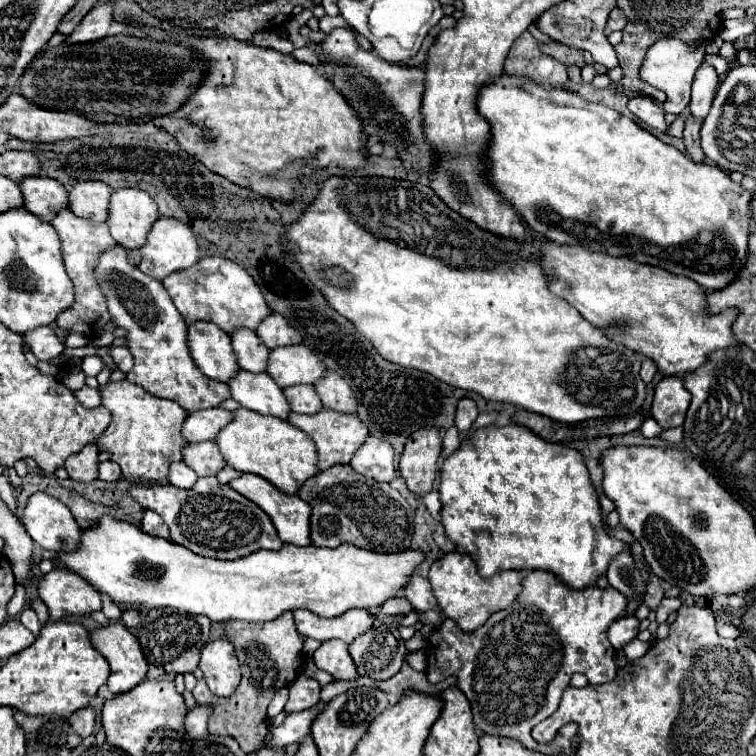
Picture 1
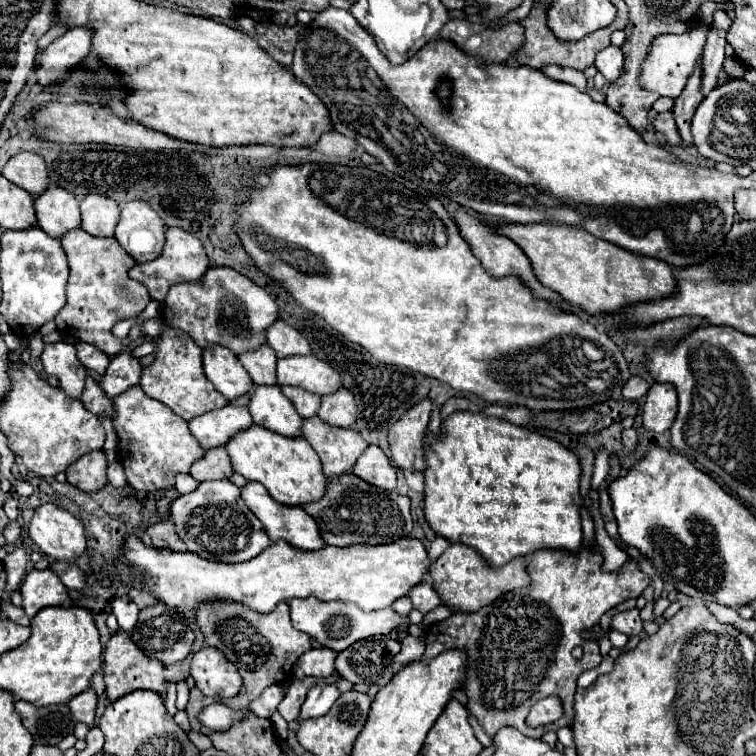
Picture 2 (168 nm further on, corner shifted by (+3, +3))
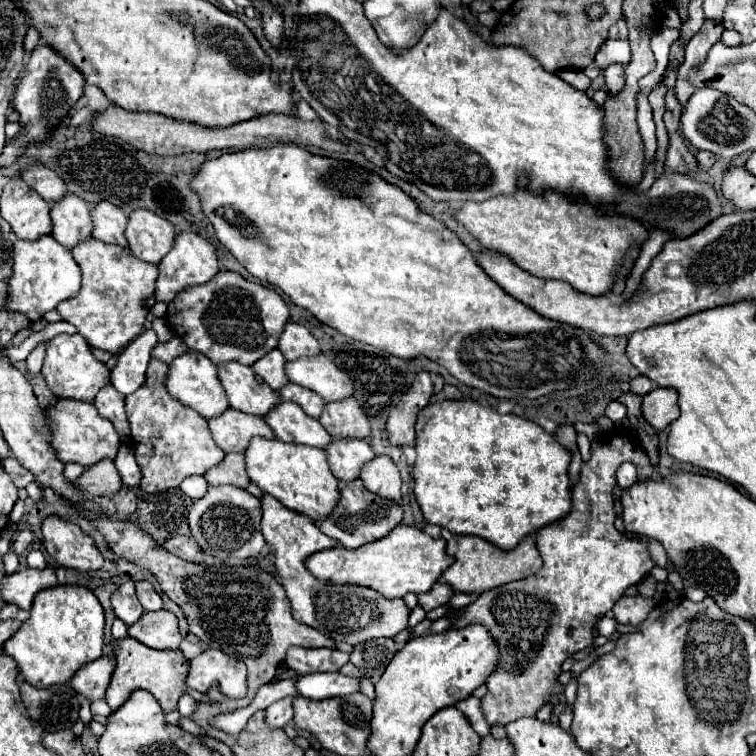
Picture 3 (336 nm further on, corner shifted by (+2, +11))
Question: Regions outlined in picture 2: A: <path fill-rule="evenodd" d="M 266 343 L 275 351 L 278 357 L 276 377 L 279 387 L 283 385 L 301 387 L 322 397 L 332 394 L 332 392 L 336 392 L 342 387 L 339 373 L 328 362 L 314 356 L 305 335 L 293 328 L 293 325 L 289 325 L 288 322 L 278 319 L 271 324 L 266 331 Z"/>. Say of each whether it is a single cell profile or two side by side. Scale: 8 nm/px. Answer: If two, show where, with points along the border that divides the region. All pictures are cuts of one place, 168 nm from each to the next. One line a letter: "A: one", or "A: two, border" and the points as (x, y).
A: two, border (310, 353), (284, 355), (278, 358)

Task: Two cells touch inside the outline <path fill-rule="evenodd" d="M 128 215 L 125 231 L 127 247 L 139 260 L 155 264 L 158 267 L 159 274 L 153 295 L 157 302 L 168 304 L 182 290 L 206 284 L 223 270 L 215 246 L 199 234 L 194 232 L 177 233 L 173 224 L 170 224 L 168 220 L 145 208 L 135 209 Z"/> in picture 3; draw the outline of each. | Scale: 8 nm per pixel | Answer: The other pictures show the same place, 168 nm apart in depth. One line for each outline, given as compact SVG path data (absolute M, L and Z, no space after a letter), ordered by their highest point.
M145 208L128 215L125 235L130 252L146 263L159 264L174 246L177 231L173 224Z
M194 232L177 233L174 246L160 260L157 267L159 274L156 279L153 298L157 302L166 302L166 304L174 300L174 297L182 292L182 290L206 284L206 282L212 280L213 276L216 276L218 272L223 270L215 246Z

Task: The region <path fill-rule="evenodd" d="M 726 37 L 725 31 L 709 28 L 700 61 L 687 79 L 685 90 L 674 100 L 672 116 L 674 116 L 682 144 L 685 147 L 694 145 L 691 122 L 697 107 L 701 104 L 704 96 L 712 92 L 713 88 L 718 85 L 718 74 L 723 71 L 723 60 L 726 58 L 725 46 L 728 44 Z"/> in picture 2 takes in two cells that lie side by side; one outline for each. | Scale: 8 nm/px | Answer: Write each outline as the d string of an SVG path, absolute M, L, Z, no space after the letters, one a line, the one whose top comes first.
M709 28L705 49L700 58L701 95L704 97L718 85L718 74L722 70L723 60L726 58L725 46L728 44L727 34L718 28Z
M698 62L694 72L687 79L685 90L681 93L681 96L676 97L676 100L674 100L672 116L674 116L679 135L682 138L682 144L685 147L694 145L691 122L697 107L704 99L700 91L701 74L702 70Z

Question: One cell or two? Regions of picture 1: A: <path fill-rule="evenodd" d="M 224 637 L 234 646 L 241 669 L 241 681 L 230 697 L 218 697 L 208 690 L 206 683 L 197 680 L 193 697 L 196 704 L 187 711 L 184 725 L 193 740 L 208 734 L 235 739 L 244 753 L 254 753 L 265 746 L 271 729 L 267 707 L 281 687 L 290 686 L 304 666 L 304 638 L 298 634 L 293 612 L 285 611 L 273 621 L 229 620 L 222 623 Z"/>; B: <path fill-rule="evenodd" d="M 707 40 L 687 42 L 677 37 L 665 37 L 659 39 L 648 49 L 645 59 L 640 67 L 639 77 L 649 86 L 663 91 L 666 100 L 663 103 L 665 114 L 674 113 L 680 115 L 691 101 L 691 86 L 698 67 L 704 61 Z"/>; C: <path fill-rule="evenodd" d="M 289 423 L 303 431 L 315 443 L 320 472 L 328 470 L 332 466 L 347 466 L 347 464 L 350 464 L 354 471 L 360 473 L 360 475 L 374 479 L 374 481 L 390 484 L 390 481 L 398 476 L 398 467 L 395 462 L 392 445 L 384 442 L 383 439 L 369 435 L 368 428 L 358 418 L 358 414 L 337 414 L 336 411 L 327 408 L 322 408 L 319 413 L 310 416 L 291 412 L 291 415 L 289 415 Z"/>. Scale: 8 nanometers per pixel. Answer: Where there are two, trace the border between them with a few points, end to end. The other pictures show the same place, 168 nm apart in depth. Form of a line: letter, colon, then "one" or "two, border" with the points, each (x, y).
A: two, border (197, 705), (205, 705), (209, 709), (210, 713), (206, 720), (206, 728), (209, 733)
B: one
C: two, border (369, 435), (351, 457), (349, 463)

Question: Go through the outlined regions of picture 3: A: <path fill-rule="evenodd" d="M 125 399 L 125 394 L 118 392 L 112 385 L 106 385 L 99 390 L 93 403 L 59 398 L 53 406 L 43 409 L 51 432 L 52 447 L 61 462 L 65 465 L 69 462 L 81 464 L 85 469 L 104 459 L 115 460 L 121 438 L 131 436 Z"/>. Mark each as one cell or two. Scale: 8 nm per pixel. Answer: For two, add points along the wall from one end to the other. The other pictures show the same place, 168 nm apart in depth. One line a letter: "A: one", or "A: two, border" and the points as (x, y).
A: two, border (93, 403), (97, 411), (112, 424), (115, 431), (121, 437)

